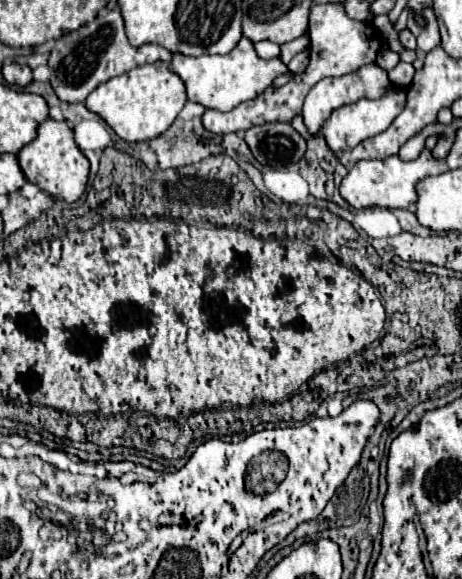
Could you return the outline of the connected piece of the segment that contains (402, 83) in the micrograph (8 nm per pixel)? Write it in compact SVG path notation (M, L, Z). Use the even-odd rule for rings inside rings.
M398 62L390 72L388 72L388 78L394 86L398 88L406 88L412 84L412 76L414 76L414 66L408 64L408 62Z

